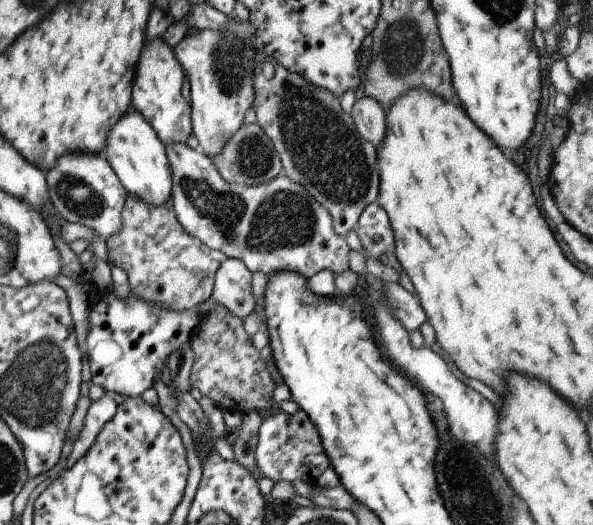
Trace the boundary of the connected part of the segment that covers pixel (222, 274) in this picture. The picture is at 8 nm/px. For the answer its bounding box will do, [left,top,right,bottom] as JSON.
[212,258,259,319]

